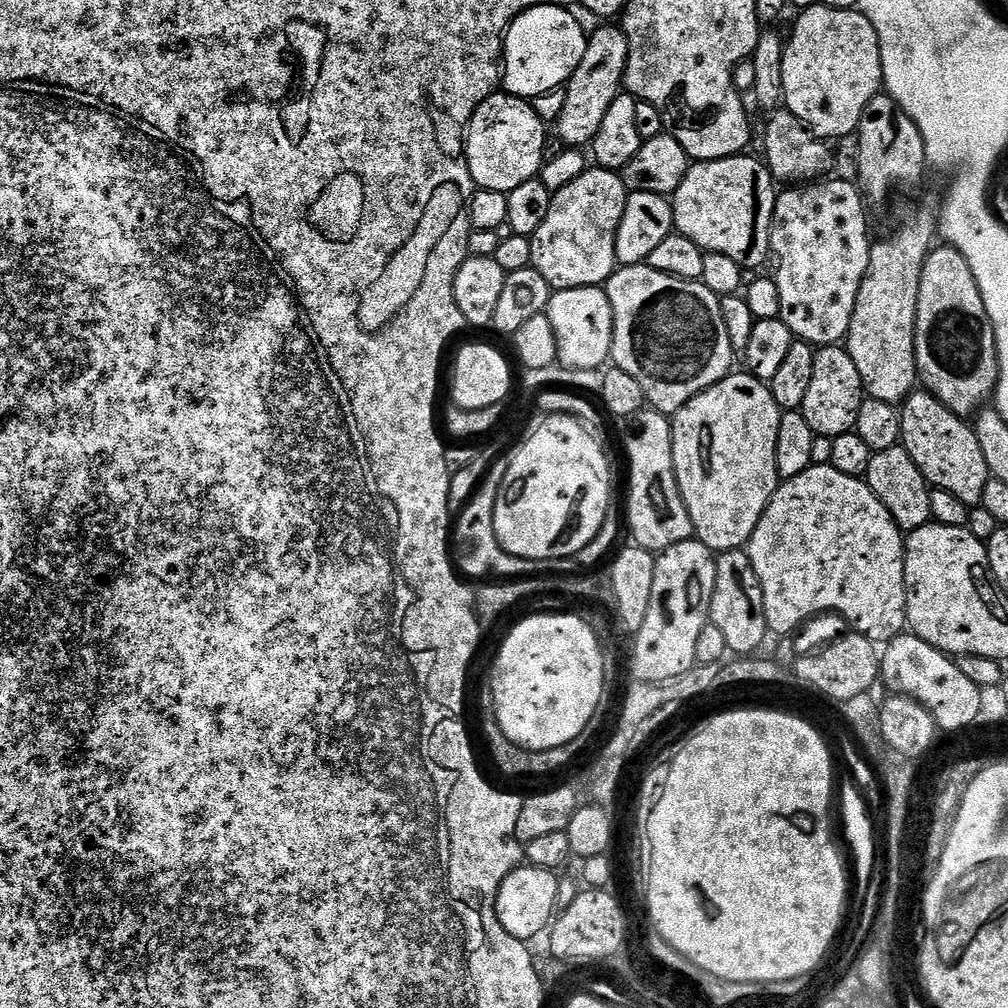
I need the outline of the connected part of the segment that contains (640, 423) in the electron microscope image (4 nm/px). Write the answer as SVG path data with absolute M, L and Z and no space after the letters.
M648 406L623 417L621 424L624 425L620 428L620 444L628 459L628 501L624 512L628 515L630 540L633 545L659 554L693 535L692 523L672 472L672 422L665 413Z

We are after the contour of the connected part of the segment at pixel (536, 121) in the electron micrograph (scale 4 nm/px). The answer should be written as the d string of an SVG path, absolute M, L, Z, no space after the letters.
M497 90L486 97L472 111L468 126L464 130L464 161L468 163L473 185L477 189L498 190L507 194L527 180L537 179L546 159L544 126L545 121L534 111L529 101L510 96L503 90Z

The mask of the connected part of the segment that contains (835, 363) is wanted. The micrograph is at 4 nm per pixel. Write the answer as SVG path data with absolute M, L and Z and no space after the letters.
M824 346L812 360L812 373L804 388L798 411L817 437L833 438L849 431L854 424L854 413L862 396L860 375L854 370L848 349L844 346Z

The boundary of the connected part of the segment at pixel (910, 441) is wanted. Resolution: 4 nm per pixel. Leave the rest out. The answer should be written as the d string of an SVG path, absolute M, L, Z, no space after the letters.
M912 390L904 397L898 408L900 417L899 443L910 454L914 466L923 474L932 488L941 488L965 506L980 503L980 494L990 478L982 452L978 450L978 440L971 423L955 416L938 398L926 391Z

